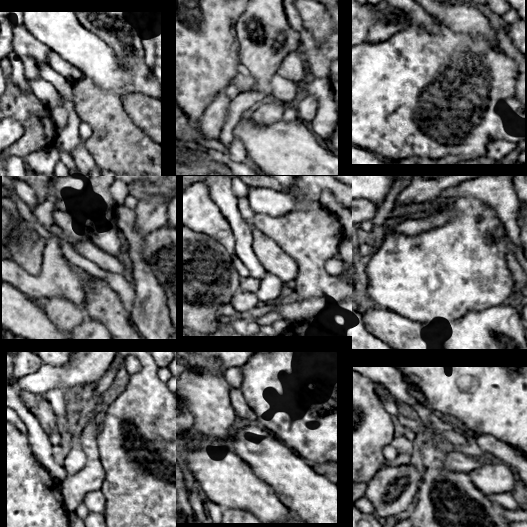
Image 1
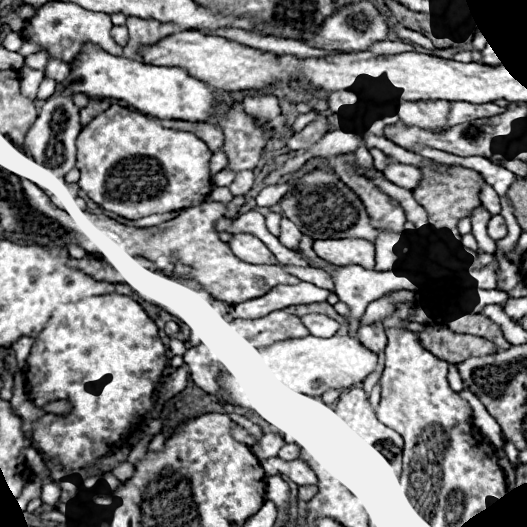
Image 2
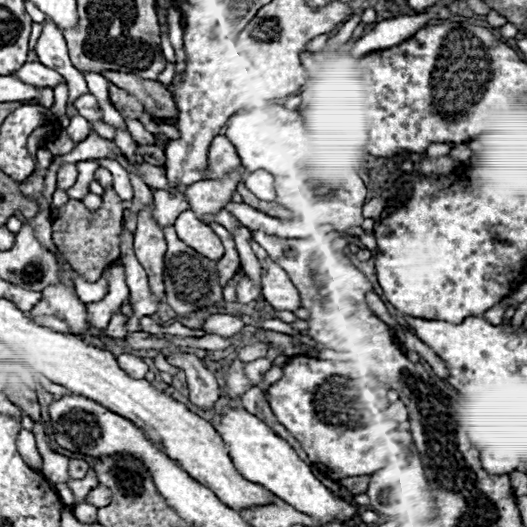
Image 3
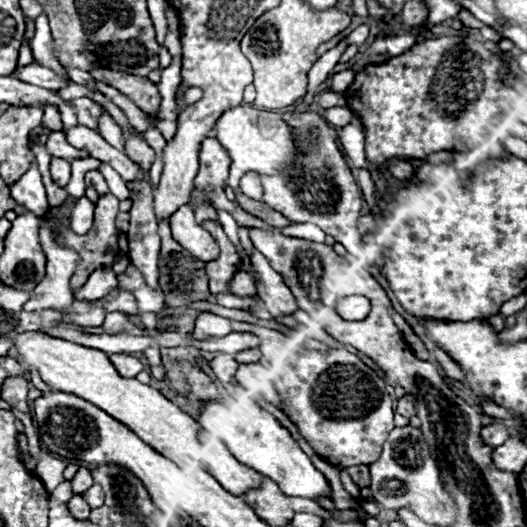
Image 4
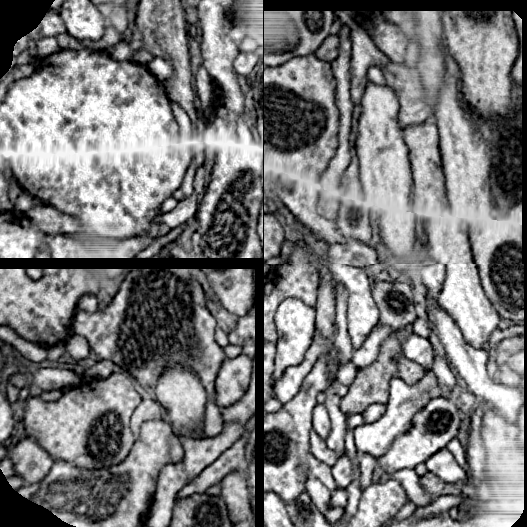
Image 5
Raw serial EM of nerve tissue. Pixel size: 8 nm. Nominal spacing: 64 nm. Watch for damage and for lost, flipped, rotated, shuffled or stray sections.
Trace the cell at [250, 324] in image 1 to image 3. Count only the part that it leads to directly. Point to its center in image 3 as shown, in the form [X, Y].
[259, 351]

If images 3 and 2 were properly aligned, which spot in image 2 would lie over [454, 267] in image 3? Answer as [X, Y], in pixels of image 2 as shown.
[83, 360]

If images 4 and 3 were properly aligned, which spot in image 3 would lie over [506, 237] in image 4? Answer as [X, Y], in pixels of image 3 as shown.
[500, 236]

